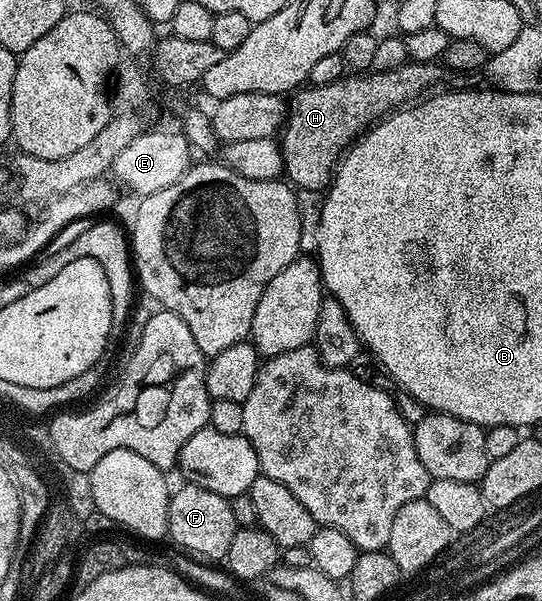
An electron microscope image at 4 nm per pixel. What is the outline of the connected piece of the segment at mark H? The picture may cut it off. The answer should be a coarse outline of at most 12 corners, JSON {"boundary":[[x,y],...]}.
{"boundary":[[408,60],[302,87],[279,134],[284,176],[328,189],[346,149],[480,72]]}

